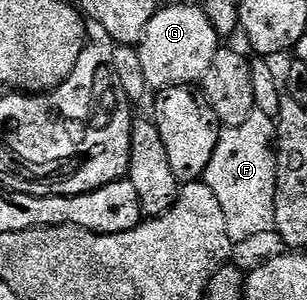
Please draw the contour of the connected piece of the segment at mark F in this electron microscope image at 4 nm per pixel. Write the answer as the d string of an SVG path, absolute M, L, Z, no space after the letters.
M258 109L239 127L221 129L214 155L203 178L215 192L227 220L228 239L237 244L252 235L274 230L275 179L277 178L276 122Z

